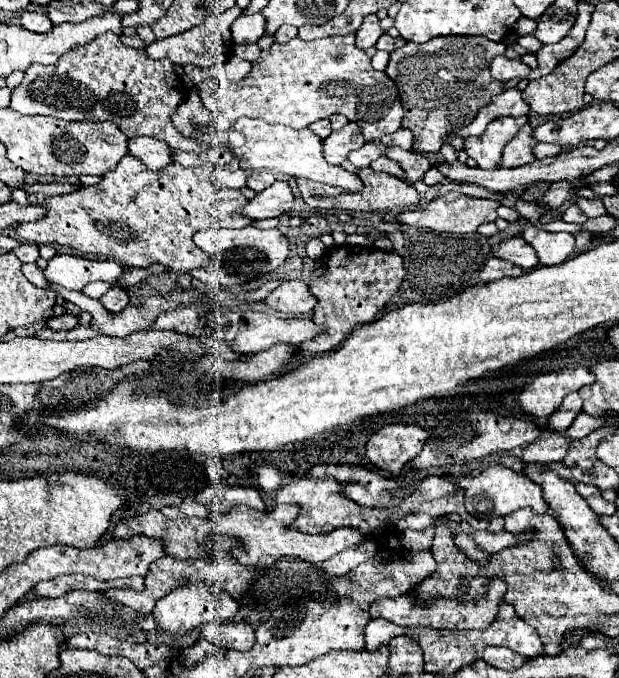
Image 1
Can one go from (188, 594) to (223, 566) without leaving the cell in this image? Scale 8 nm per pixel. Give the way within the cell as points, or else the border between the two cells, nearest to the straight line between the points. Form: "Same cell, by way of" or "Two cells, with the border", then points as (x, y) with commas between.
Two cells, with the border (152, 614), (159, 599), (168, 595), (177, 587), (182, 587), (186, 584), (201, 582), (207, 585), (216, 585), (218, 589), (228, 591), (237, 599)

